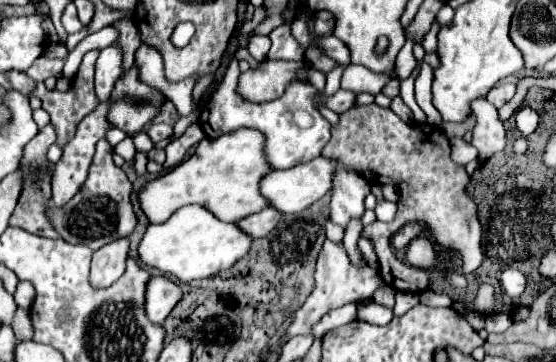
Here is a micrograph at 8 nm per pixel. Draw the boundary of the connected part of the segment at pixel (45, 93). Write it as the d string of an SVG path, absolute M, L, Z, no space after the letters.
M91 50L83 56L83 62L79 66L77 76L73 78L73 88L67 91L48 90L43 82L37 82L33 92L29 96L37 96L42 102L42 108L45 108L50 115L50 121L55 126L57 132L56 143L63 149L65 144L73 138L76 132L77 124L95 110L99 104L99 98L95 94L95 86L93 86L93 68L95 68L95 60L97 60L99 52Z

